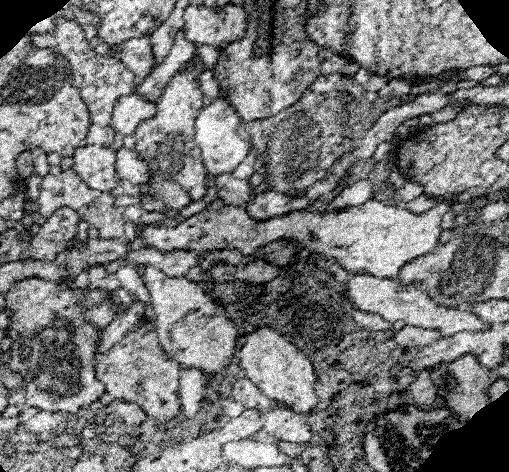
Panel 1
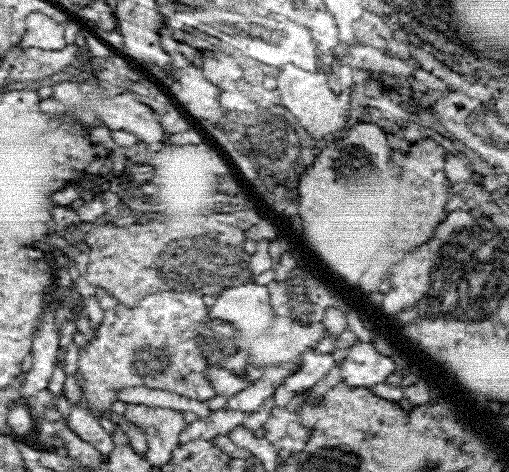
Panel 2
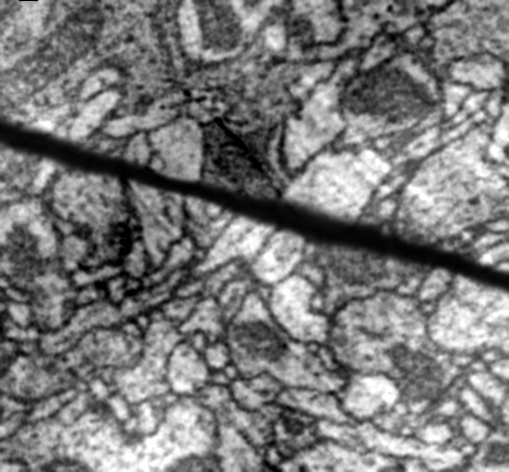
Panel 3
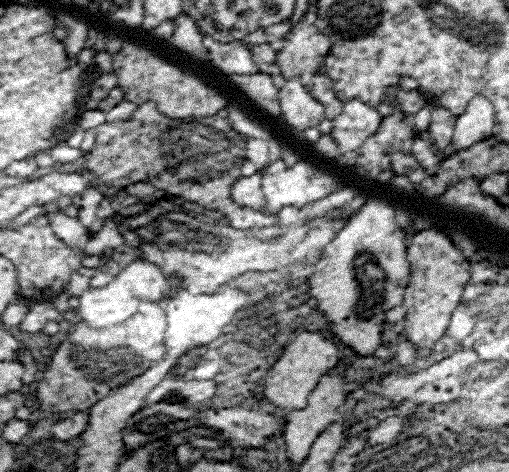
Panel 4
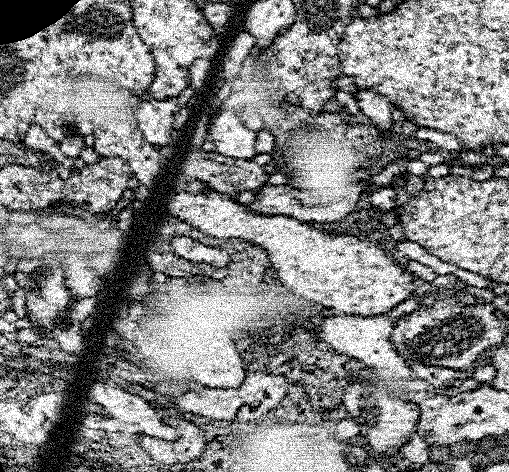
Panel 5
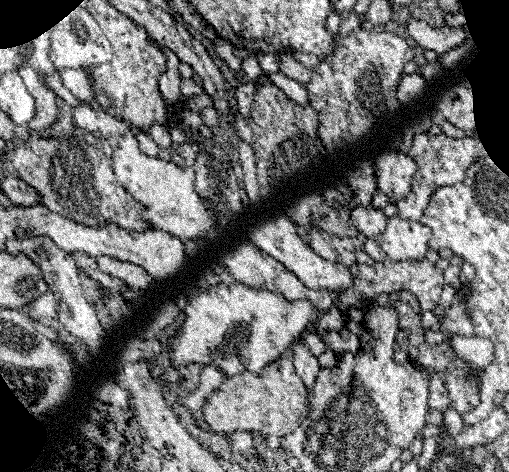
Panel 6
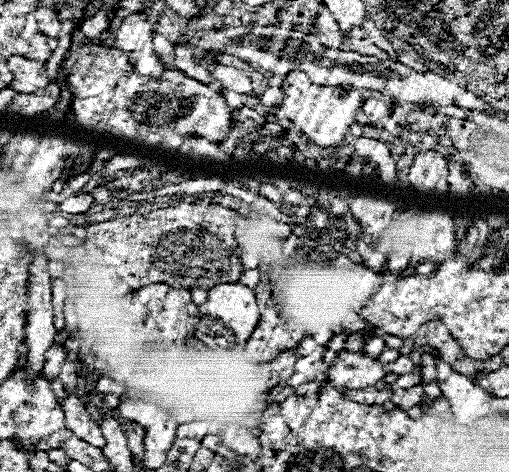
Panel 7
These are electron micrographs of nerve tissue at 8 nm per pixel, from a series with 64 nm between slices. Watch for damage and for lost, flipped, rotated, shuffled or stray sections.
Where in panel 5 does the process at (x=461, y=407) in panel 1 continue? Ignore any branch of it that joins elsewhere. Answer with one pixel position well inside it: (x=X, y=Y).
(x=386, y=420)

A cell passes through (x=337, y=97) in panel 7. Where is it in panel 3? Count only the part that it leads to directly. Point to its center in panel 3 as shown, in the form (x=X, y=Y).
(x=178, y=146)

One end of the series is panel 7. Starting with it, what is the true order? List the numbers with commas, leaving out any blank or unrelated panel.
7, 2, 4, 6, 1, 3, 5

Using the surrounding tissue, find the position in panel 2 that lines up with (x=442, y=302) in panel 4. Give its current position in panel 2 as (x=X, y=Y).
(x=432, y=192)

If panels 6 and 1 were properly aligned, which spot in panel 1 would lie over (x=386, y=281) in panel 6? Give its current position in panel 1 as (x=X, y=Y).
(x=93, y=213)

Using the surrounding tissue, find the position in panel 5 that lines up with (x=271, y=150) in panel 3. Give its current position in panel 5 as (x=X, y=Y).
(x=304, y=329)

